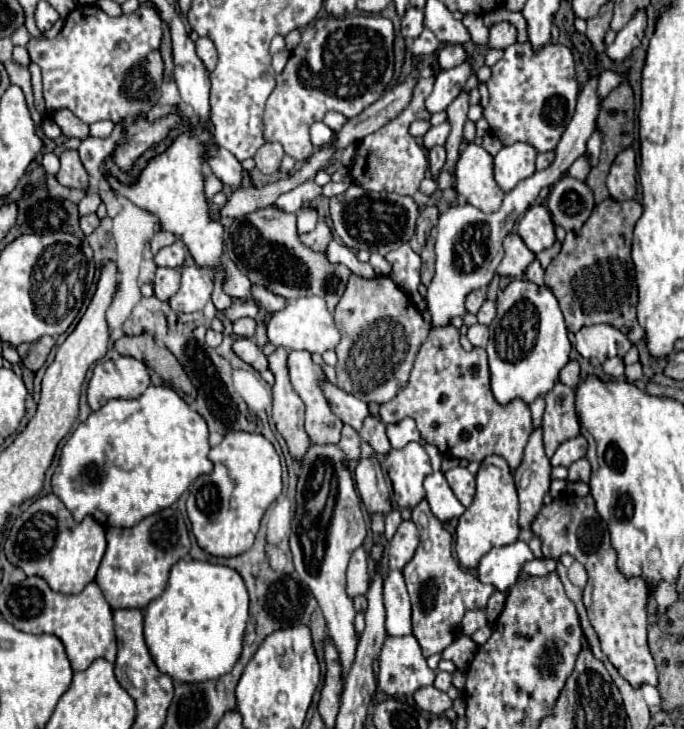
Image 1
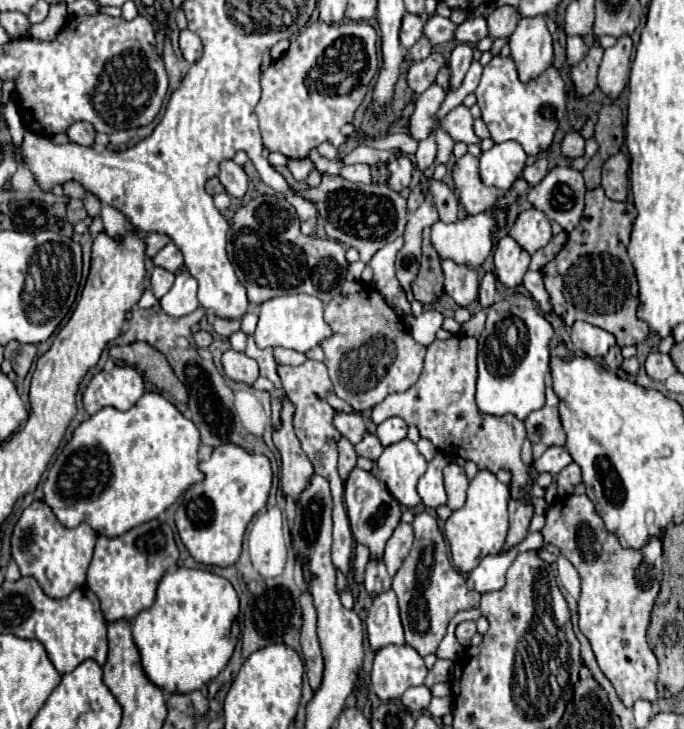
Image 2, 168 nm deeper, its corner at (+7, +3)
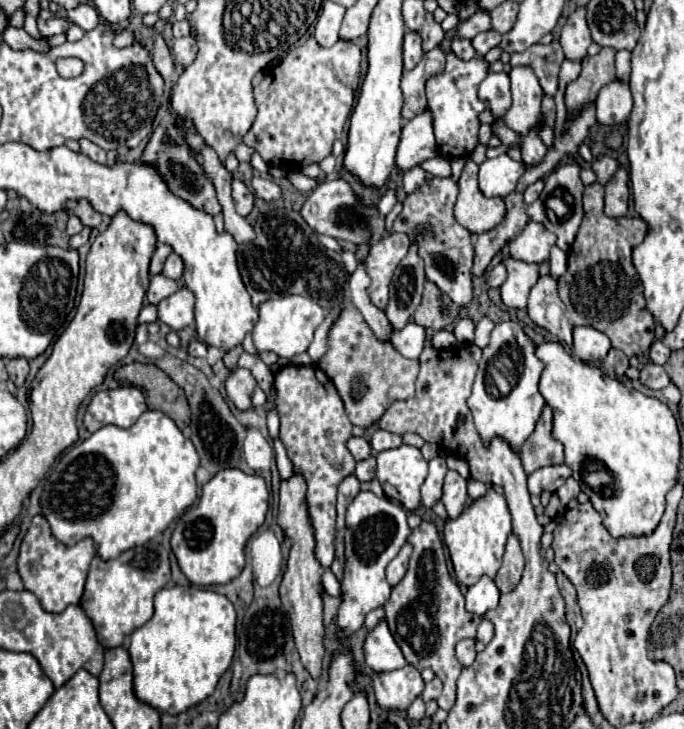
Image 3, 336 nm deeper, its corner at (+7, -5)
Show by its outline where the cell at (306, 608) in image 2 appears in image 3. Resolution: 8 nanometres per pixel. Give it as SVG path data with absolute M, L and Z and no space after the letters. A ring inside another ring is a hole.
M293 473L289 479L281 481L281 501L279 501L279 515L277 523L283 527L285 535L293 539L293 547L289 551L289 561L287 561L287 571L281 581L281 603L285 609L289 609L291 617L291 627L293 627L293 637L297 651L301 655L303 667L311 673L313 679L319 679L321 675L321 663L325 655L323 647L323 637L325 637L325 627L323 627L323 567L315 557L315 531L311 525L309 517L309 507L307 507L307 483L301 473Z

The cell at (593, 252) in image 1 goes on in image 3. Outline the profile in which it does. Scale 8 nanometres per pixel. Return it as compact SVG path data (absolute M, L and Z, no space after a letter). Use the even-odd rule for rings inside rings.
M593 183L593 185L585 187L583 209L585 209L585 215L581 221L581 229L575 237L575 243L571 245L571 249L567 253L567 257L569 257L567 273L563 277L559 277L559 297L567 307L569 323L573 327L589 325L589 327L605 333L611 339L611 345L615 349L621 349L627 357L641 355L655 341L655 335L653 335L655 321L653 321L651 313L645 309L643 287L641 287L639 275L631 263L631 251L637 243L643 241L643 237L647 233L647 225L643 223L641 217L617 217L617 219L607 217L603 213L603 185L601 183Z

